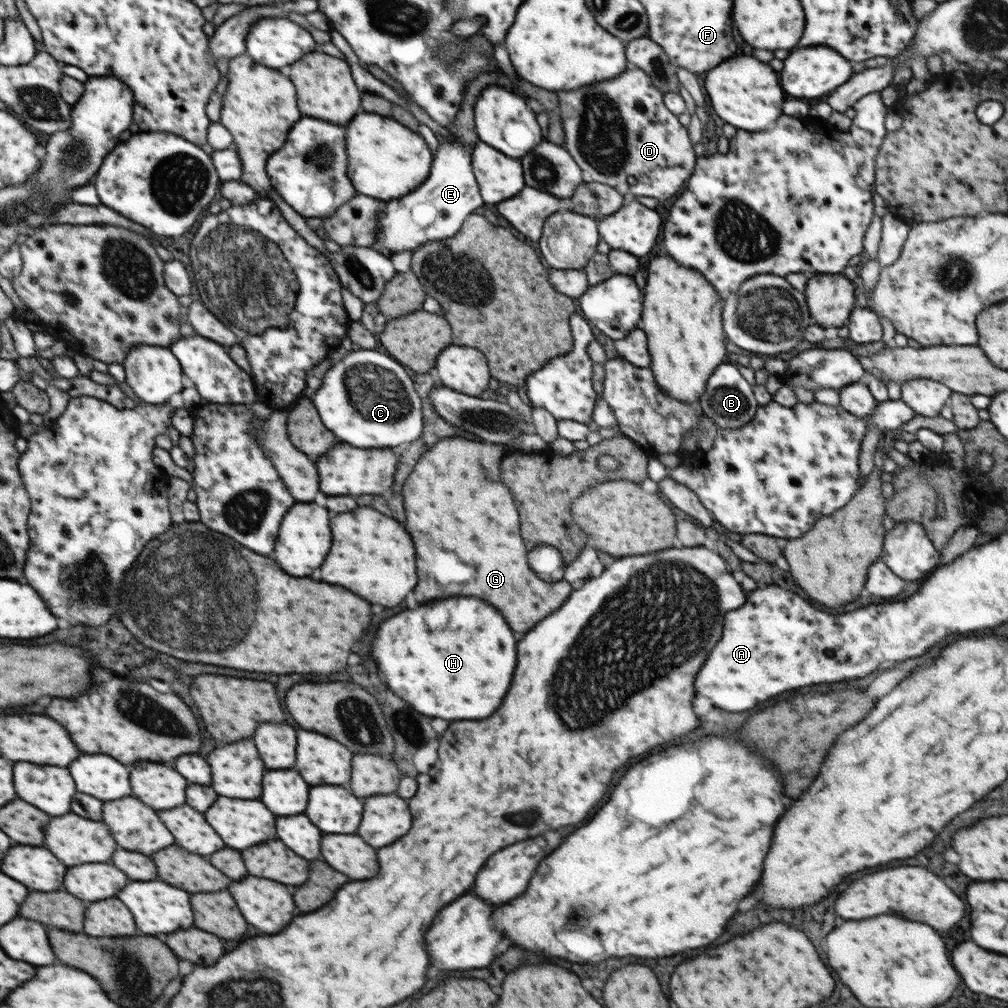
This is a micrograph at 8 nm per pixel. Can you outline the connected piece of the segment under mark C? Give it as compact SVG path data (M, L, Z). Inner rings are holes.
M359 349L350 351L326 371L322 384L311 398L324 426L334 433L339 443L351 444L358 448L382 448L398 446L402 442L414 442L423 431L421 398L414 392L412 379L399 362L390 355L376 350Z

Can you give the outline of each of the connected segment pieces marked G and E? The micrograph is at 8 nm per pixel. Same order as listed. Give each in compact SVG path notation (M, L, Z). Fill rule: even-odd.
M448 437L436 442L418 460L402 490L406 530L416 544L418 586L414 588L414 596L418 602L446 596L478 596L498 608L512 630L528 632L534 624L537 626L560 608L575 586L564 579L548 583L528 570L528 550L520 536L520 514L514 506L510 490L502 484L502 480L498 480L500 460L503 458L502 445L472 438Z
M458 141L439 144L428 179L410 194L388 202L379 213L374 247L391 257L406 250L414 252L428 241L454 236L468 216L484 206L472 169L472 150L473 146Z

